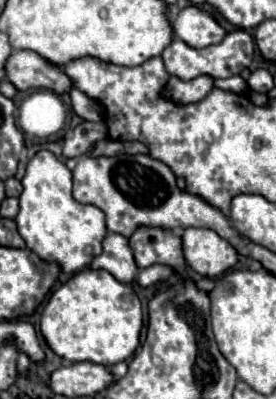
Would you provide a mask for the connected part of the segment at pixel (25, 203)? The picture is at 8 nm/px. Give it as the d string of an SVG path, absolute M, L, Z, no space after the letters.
M38 151L28 161L22 187L16 225L28 249L46 261L58 261L64 273L78 273L88 267L102 253L106 215L102 209L82 205L72 197L72 171L52 151Z

